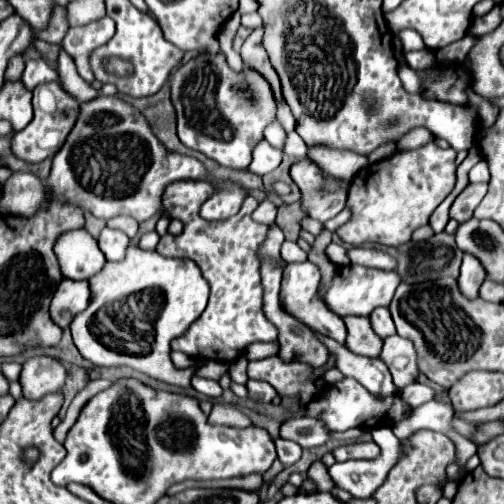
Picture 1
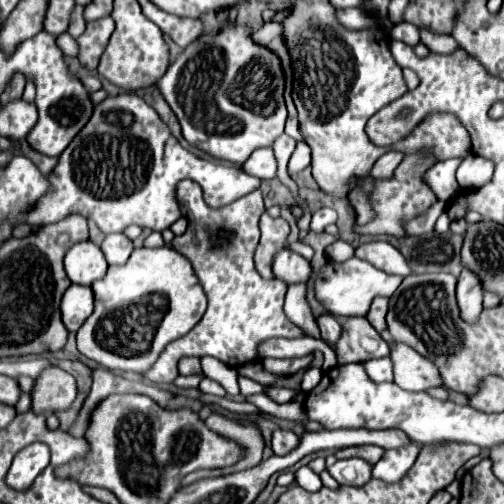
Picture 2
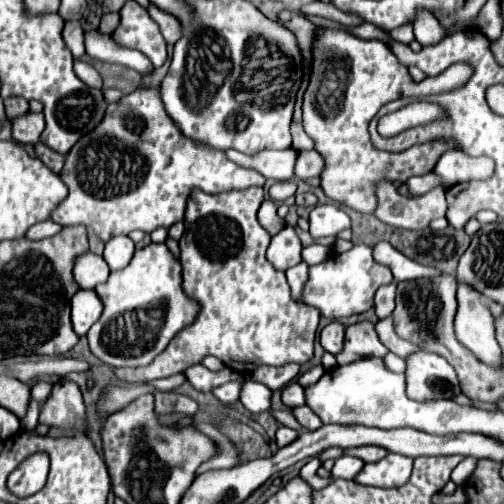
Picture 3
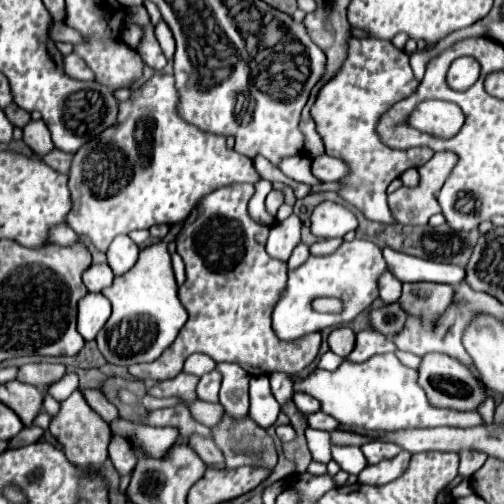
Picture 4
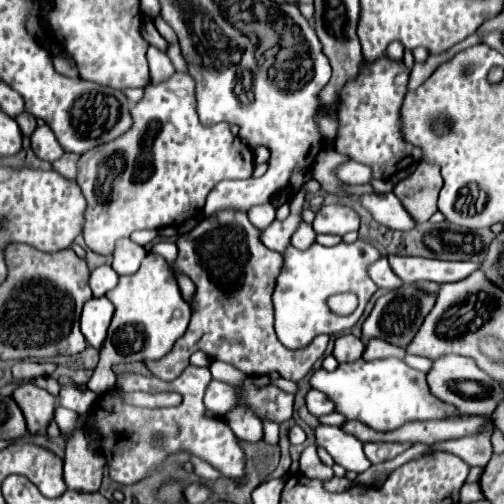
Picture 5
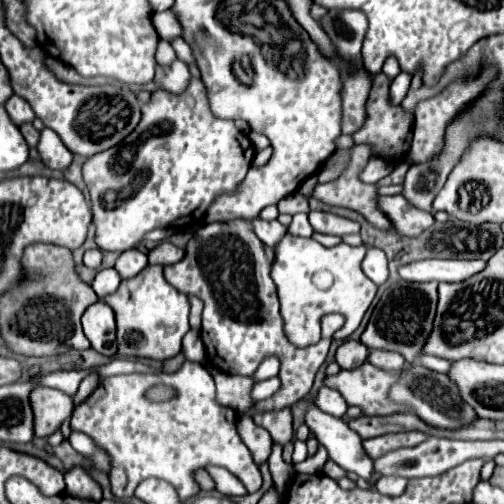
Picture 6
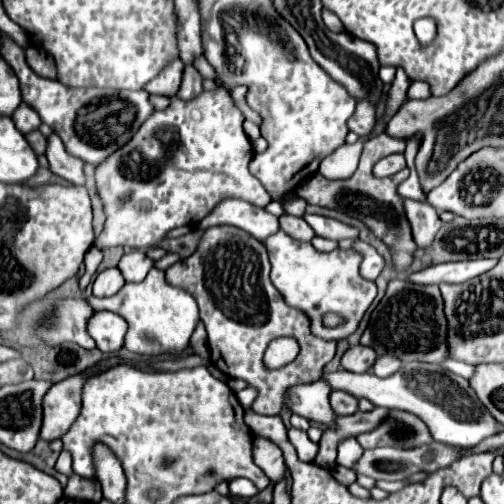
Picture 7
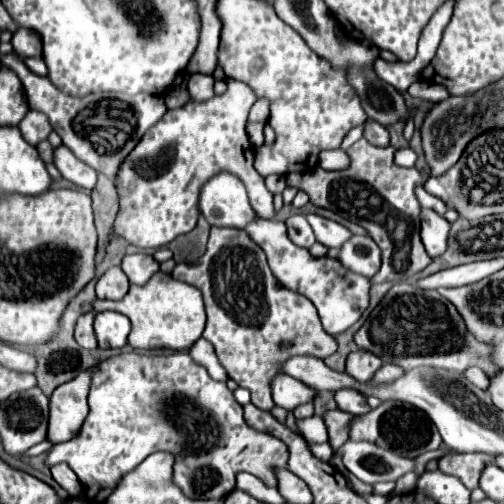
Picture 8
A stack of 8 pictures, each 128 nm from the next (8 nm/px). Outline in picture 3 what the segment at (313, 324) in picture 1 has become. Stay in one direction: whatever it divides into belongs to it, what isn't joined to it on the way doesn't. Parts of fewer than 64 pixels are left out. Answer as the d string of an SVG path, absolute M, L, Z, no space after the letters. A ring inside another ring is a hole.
M286 226L280 230L276 236L272 236L272 242L268 246L266 258L278 268L278 270L288 270L292 264L298 264L300 258L300 238L292 226ZM332 322L322 330L320 344L326 352L338 354L344 348L344 338L346 338L346 326L340 322Z

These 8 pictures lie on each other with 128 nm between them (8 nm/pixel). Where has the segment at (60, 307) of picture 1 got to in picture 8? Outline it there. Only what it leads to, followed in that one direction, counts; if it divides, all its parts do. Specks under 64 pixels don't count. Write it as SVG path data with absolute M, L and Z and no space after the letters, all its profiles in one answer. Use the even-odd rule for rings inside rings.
M98 312L94 330L100 348L122 348L130 334L130 320L118 312Z

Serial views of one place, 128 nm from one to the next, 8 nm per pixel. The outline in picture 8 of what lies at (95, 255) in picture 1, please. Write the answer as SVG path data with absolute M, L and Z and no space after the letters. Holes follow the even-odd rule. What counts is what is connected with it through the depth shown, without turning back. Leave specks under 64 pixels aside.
M110 268L96 284L96 296L106 300L122 300L128 294L130 282L122 268Z

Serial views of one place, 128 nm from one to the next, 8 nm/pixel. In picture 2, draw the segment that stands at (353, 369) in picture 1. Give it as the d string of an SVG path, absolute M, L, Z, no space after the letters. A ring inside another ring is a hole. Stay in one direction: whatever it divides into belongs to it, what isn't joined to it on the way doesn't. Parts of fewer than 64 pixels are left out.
M296 282L288 286L288 294L286 294L286 304L284 304L284 312L288 314L288 318L294 324L300 324L308 336L312 338L320 338L316 320L312 316L310 304L306 300L306 290L308 290L308 282ZM380 358L380 360L368 360L364 362L368 376L372 376L372 380L376 382L386 382L386 380L394 380L394 364L390 358Z

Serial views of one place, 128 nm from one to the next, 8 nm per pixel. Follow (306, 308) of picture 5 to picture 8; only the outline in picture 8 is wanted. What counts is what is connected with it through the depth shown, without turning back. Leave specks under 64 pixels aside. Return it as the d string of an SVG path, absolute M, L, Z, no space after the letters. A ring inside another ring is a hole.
M254 218L252 222L246 224L244 228L248 236L264 250L268 256L268 264L278 278L280 284L286 288L306 296L318 310L318 316L322 320L322 326L328 334L340 334L348 330L368 308L368 290L370 290L370 280L348 272L336 258L314 258L306 248L300 248L290 242L286 224L280 220L264 220L264 218Z

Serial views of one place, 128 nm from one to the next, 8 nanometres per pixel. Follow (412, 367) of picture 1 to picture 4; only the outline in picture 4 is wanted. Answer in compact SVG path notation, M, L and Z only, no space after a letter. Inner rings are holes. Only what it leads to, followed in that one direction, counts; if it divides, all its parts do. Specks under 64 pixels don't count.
M432 352L428 356L422 358L422 364L418 368L418 380L420 386L426 390L428 400L432 400L432 404L436 406L444 406L444 408L454 408L454 410L478 410L478 406L488 398L486 396L486 388L480 384L482 380L472 374L472 370L468 366L464 366L460 360L442 354L442 352Z

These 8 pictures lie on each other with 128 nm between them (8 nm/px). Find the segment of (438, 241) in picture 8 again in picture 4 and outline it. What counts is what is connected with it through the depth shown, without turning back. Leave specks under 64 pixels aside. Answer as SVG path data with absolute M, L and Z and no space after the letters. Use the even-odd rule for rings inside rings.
M352 38L348 60L344 68L318 92L316 104L312 108L312 118L320 128L320 136L326 146L328 156L336 156L352 168L348 180L342 180L344 188L340 196L356 206L368 220L382 224L396 224L388 208L388 184L410 168L410 162L428 162L434 152L430 148L410 148L394 150L388 148L376 126L382 114L398 100L410 96L418 88L418 80L412 74L406 54L392 46L392 42L372 40L372 38Z

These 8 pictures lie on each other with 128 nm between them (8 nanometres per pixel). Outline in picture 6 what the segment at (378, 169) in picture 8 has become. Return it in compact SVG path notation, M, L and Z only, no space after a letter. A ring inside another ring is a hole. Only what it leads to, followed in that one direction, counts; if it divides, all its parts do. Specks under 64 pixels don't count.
M358 144L358 146L354 146L354 150L352 150L352 160L350 160L350 166L346 168L344 176L340 176L340 178L334 180L334 182L316 184L314 190L312 190L312 198L320 200L320 202L324 202L324 204L330 204L330 206L342 206L342 208L356 210L356 212L360 212L372 226L390 232L390 230L394 230L394 226L392 226L390 218L388 218L388 216L380 210L380 206L378 206L378 188L382 188L382 186L386 186L386 184L400 184L400 182L404 182L410 165L397 165L397 167L394 168L394 172L392 172L390 176L386 176L384 180L380 180L378 184L364 184L364 182L360 180L360 172L364 170L364 166L368 164L368 160L370 160L372 156L374 156L374 152L372 152L372 146L370 146L370 144Z

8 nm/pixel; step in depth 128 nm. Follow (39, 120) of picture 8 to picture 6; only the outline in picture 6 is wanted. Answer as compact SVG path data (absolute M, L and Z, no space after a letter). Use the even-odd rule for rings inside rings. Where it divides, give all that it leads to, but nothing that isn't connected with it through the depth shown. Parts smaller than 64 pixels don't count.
M16 94L12 96L12 100L8 100L6 112L8 112L8 116L12 118L12 122L14 122L16 126L22 126L22 124L34 120L34 112L32 112L30 104L28 104L24 98L16 96Z

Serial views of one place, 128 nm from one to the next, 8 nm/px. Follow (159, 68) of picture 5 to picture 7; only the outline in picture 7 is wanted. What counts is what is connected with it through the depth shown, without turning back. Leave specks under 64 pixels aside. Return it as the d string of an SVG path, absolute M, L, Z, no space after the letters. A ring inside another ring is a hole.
M186 66L184 68L184 78L182 78L182 86L180 86L178 98L182 98L182 100L196 98L198 94L204 92L202 82L204 82L204 78L200 76L200 72L194 66Z

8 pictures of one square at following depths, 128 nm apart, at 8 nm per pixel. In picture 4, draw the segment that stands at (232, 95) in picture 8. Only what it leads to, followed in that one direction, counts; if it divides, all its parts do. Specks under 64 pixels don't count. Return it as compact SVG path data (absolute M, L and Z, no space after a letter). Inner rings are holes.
M154 74L146 84L132 92L130 100L120 102L120 116L116 128L96 136L74 154L70 168L70 192L72 192L72 212L68 214L68 226L78 234L90 238L90 242L106 252L110 242L118 234L130 234L132 230L152 228L154 224L178 224L188 218L198 202L216 188L258 180L258 172L248 156L238 154L234 148L226 146L226 138L220 134L204 132L178 114L178 92L174 76Z

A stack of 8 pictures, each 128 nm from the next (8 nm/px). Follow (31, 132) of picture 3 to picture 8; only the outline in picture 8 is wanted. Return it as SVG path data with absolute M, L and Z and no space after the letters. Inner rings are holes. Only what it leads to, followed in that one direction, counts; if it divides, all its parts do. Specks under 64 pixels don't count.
M58 146L58 148L54 150L54 164L56 164L56 168L60 170L60 174L62 174L66 180L70 180L72 184L76 184L76 186L80 186L80 188L92 190L92 188L96 186L96 182L98 182L96 170L92 170L88 164L80 162L80 160L72 154L72 150L66 148L66 146Z

